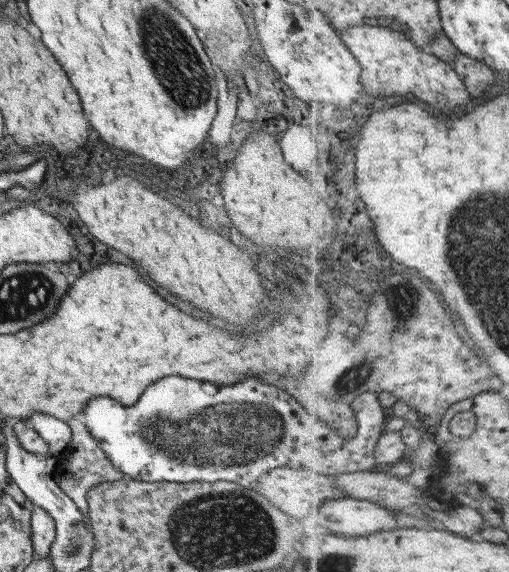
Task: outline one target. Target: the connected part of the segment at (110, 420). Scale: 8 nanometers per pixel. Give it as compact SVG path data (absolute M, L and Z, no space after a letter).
M168 376L168 378L162 378L158 380L156 384L148 386L146 392L141 394L141 397L137 400L136 404L132 406L124 406L119 402L116 402L109 396L99 396L93 398L87 404L86 408L83 408L83 412L86 419L86 428L90 432L90 436L98 442L98 446L104 450L106 458L114 464L114 468L118 472L124 474L127 478L132 478L142 482L233 482L241 485L242 487L252 489L256 491L258 488L258 482L262 475L265 475L270 470L278 467L299 467L306 468L312 472L322 472L326 475L336 476L342 473L361 473L374 469L378 463L378 444L382 439L386 430L386 410L378 398L378 391L372 390L366 391L364 394L352 396L352 407L357 414L358 425L355 431L348 431L343 426L336 423L330 424L326 422L320 414L313 416L309 413L295 398L286 390L278 388L275 383L270 385L267 382L263 382L261 378L243 378L236 384L217 385L209 382L202 382L199 380L190 380L190 378L182 378L182 376Z

